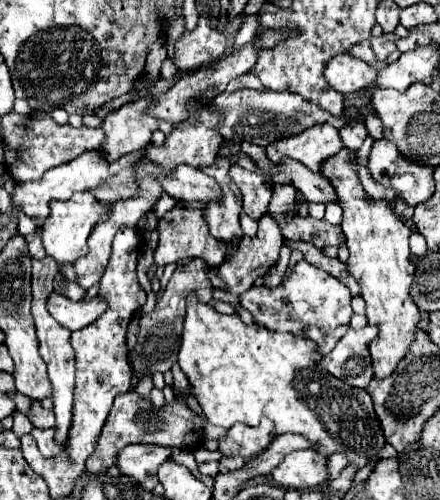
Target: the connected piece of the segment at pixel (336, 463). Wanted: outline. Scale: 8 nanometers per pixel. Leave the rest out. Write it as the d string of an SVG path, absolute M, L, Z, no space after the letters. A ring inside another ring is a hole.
M333 453L331 457L329 457L329 473L331 473L331 477L337 477L339 473L341 473L341 469L345 469L349 463L347 463L347 459L345 459L345 455L343 453Z

